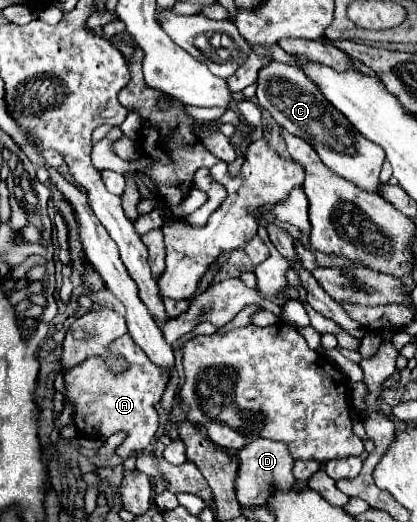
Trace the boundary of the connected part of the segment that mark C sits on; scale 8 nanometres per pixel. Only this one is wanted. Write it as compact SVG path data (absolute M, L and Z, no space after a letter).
M272 60L260 68L256 84L258 84L256 88L258 104L266 108L282 128L306 140L330 170L358 184L362 190L368 190L368 192L378 190L380 186L378 174L386 160L382 146L358 134L354 126L350 126L350 122L346 122L342 114L338 114L338 110L332 110L334 106L330 106L326 98L318 94L318 88L308 78L304 78L304 74L296 66Z

